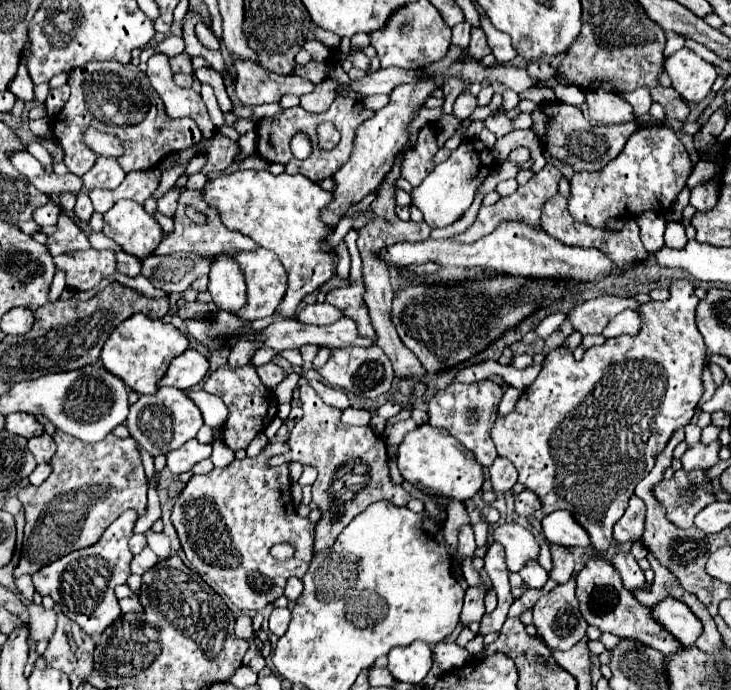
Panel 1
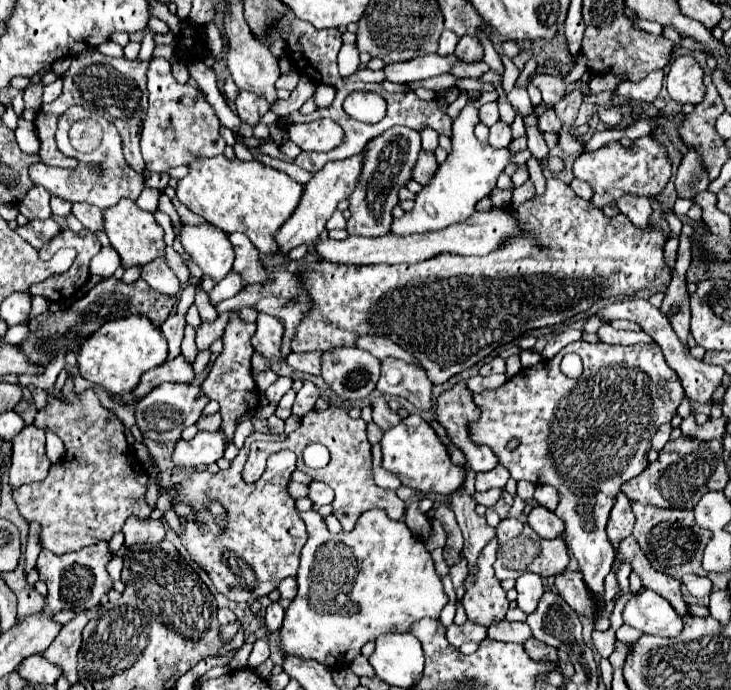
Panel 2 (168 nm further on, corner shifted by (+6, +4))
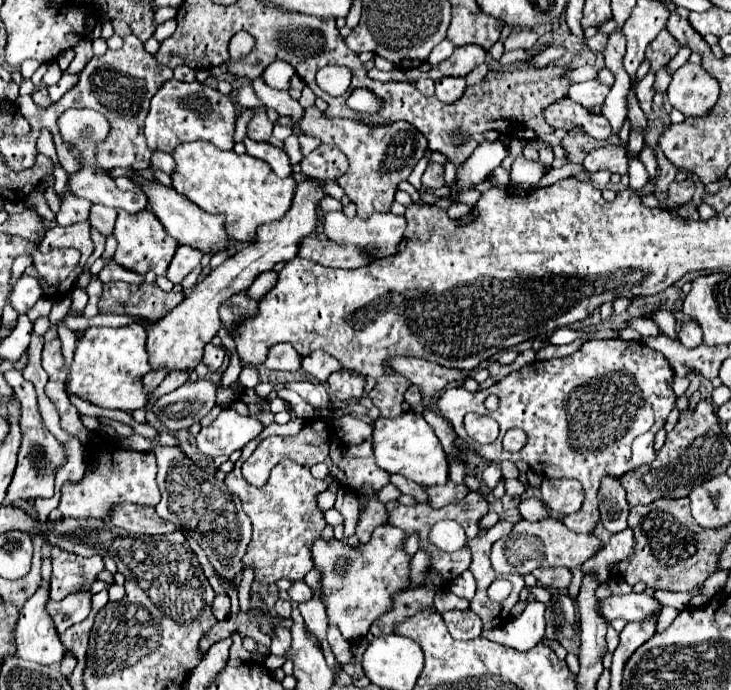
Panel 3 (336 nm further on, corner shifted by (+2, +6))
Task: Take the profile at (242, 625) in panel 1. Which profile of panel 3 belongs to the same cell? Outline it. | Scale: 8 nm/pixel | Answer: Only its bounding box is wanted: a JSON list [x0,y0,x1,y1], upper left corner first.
[211,594,231,620]

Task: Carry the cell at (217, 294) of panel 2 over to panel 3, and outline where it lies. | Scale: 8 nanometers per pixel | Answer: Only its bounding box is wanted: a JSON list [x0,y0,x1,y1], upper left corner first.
[147,180,325,372]

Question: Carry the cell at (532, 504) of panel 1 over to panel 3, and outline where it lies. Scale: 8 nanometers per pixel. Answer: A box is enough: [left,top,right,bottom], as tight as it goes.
[541,478,585,516]

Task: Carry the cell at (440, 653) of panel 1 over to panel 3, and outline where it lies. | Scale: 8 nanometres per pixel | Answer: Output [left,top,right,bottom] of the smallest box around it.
[481,602,545,652]

